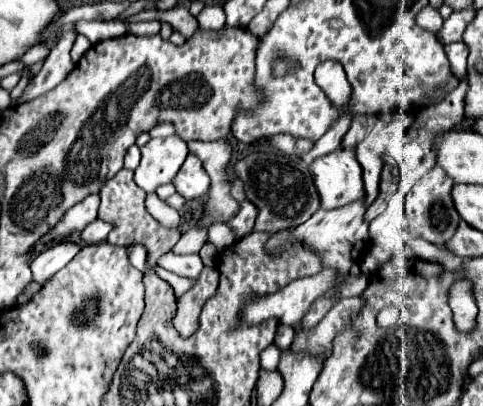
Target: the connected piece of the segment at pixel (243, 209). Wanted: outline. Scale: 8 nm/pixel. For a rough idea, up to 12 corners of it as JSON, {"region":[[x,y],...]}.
{"region":[[243,197],[239,211],[225,225],[237,239],[253,231],[257,209]]}

